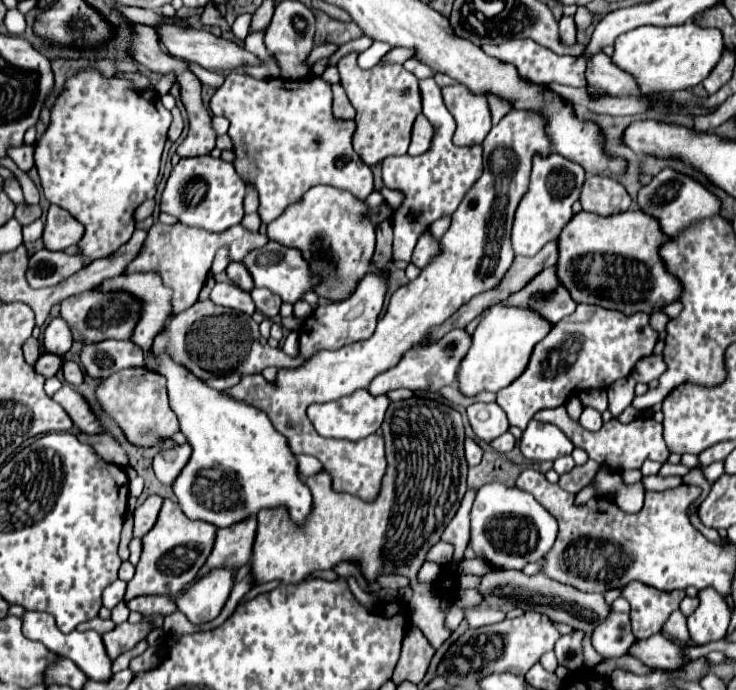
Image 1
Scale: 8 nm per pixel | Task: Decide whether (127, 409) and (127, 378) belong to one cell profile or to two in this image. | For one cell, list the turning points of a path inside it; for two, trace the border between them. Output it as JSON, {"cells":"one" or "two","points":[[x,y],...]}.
{"cells":"one","points":[[123,394]]}

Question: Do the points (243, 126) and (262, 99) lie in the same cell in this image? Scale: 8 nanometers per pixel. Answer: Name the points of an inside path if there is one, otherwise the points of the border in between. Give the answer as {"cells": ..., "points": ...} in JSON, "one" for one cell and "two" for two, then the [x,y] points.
{"cells":"one","points":[[253,103]]}

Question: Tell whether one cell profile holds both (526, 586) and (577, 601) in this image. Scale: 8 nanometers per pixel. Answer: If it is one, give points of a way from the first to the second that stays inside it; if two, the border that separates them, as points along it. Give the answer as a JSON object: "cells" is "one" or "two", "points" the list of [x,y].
{"cells":"one","points":[[565,595]]}

